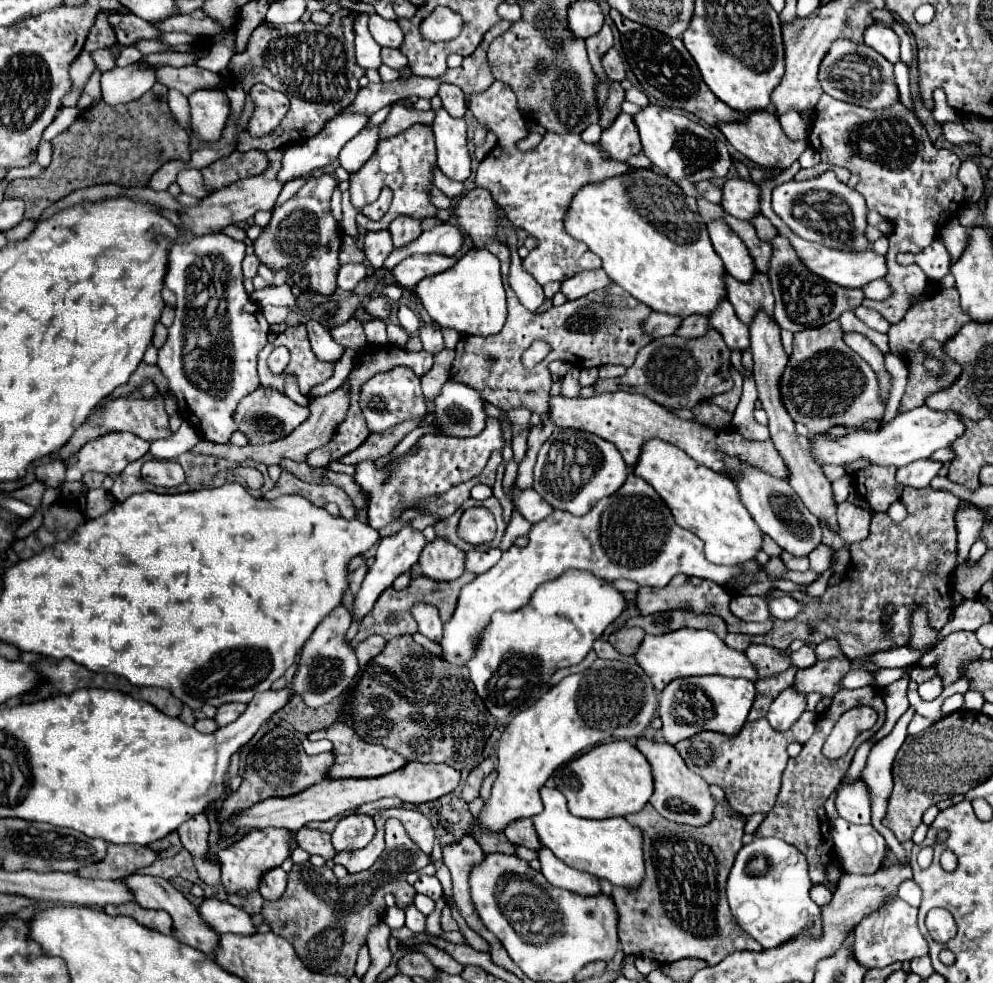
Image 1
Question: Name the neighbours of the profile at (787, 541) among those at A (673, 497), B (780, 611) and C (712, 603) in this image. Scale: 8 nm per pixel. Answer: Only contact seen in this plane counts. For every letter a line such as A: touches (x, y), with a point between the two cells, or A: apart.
A: touches (746, 507)
B: apart
C: apart

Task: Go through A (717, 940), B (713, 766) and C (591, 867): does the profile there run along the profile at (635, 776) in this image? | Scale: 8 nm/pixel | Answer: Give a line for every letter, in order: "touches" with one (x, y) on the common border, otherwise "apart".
A: touches (638, 811)
B: apart
C: touches (581, 816)

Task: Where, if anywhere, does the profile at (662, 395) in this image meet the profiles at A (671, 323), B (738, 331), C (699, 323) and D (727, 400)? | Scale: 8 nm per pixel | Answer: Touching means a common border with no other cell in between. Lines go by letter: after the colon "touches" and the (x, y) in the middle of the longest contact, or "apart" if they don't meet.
A: touches (663, 336)
B: touches (722, 338)
C: touches (701, 336)
D: touches (726, 391)

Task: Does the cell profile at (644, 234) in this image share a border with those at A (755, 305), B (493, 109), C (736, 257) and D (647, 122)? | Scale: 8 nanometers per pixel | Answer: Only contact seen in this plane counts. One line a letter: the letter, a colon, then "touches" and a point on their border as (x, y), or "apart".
A: touches (725, 286)
B: touches (569, 208)
C: touches (714, 249)
D: touches (668, 176)

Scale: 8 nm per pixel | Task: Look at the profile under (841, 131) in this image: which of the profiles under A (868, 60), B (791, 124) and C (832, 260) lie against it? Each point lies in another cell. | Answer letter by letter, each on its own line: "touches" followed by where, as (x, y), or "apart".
A: touches (858, 104)
B: touches (807, 132)
C: touches (886, 266)

